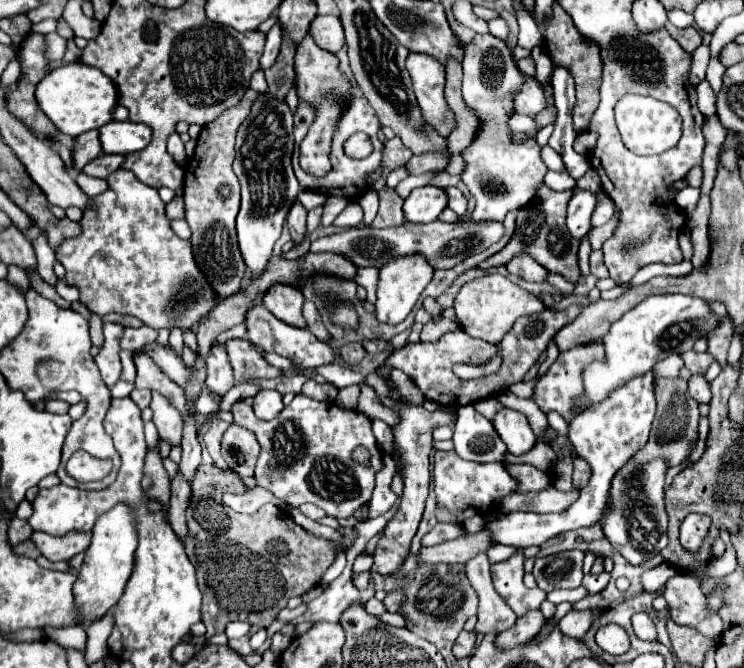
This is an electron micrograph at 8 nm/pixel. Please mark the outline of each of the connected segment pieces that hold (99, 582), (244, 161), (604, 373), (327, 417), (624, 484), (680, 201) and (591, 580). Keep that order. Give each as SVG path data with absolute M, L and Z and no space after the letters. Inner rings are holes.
M118 503L114 509L106 511L98 517L92 529L92 543L86 549L84 563L78 571L78 579L74 583L74 601L82 611L82 623L94 621L108 613L118 599L134 571L134 551L138 545L138 531L136 531L136 515L134 509L126 503Z
M270 91L258 93L250 115L238 127L236 133L236 159L234 173L242 187L242 207L236 219L238 245L246 267L254 273L254 279L262 275L272 255L272 247L280 237L286 211L300 193L294 177L290 157L294 147L292 135L292 111L284 99L276 99Z
M654 295L630 309L622 319L612 323L610 331L598 341L604 345L604 359L594 359L582 369L584 393L574 399L574 413L584 413L604 401L614 389L626 381L644 375L658 359L692 349L700 335L708 335L718 325L718 317L710 313L710 305L688 295Z
M298 393L288 407L272 421L262 421L250 405L232 405L234 421L256 433L260 457L256 463L256 485L272 491L290 507L314 503L328 517L348 519L354 511L372 499L374 475L384 467L382 453L372 433L372 421L356 409L342 409L334 401L316 401ZM364 445L372 459L370 467L360 467L350 459L354 447Z
M654 459L642 467L628 463L614 477L614 483L610 489L614 511L604 517L602 527L604 527L606 539L630 565L640 565L646 559L656 557L668 545L668 537L666 537L668 517L664 511L666 469L668 465L664 463L664 459Z
M688 186L678 192L675 201L680 209L690 215L690 213L696 208L699 198L700 189Z
M588 573L588 575L584 575L584 587L590 591L590 593L600 593L606 585L608 585L608 581L610 581L610 573L600 573L600 575L594 575L594 573Z

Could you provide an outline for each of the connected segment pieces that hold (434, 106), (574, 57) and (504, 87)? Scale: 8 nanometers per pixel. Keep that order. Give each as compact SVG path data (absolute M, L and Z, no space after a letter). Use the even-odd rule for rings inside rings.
M410 53L406 69L412 77L412 87L424 119L434 125L440 135L448 137L454 127L454 115L444 101L444 67L430 55Z
M558 1L552 5L552 15L546 19L546 23L538 23L538 31L542 35L542 49L552 59L554 69L556 69L556 65L564 67L574 77L574 83L576 83L576 105L574 105L572 121L574 121L574 131L576 133L584 133L584 131L588 131L590 117L596 111L598 101L600 101L598 87L602 83L602 57L600 57L598 43L582 39L582 35L574 27L570 15L566 15L566 11L560 7Z
M490 33L476 35L470 41L462 65L464 65L462 99L466 107L472 109L478 117L478 133L472 145L462 151L462 157L466 161L466 167L462 171L462 181L476 199L476 209L472 213L472 219L502 221L506 213L514 209L522 209L534 199L536 189L544 183L544 175L548 173L548 167L540 157L542 147L534 139L528 139L524 143L514 143L512 131L508 127L508 121L516 113L514 109L516 95L528 77L514 65L508 45L502 39L492 37Z

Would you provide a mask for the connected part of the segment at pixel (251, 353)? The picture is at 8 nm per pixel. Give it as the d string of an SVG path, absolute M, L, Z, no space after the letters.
M228 339L226 353L234 369L236 383L244 383L248 379L276 379L282 377L282 371L272 367L264 355L256 349L248 339Z

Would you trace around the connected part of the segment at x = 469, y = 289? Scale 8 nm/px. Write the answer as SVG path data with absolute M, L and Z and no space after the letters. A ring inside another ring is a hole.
M484 275L484 277L476 277L476 279L468 281L464 287L460 287L460 291L454 299L454 311L456 311L460 327L470 337L478 337L492 345L498 345L518 317L544 311L544 305L536 295L528 293L520 285L512 283L510 279L506 279L502 275Z

